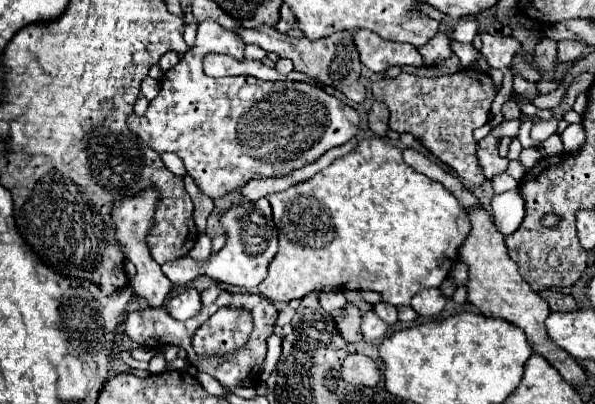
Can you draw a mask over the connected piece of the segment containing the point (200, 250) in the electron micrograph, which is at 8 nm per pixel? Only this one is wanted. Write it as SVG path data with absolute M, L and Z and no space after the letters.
M201 235L189 255L191 255L193 259L197 259L197 261L205 261L205 259L211 255L211 239L209 239L207 235Z

